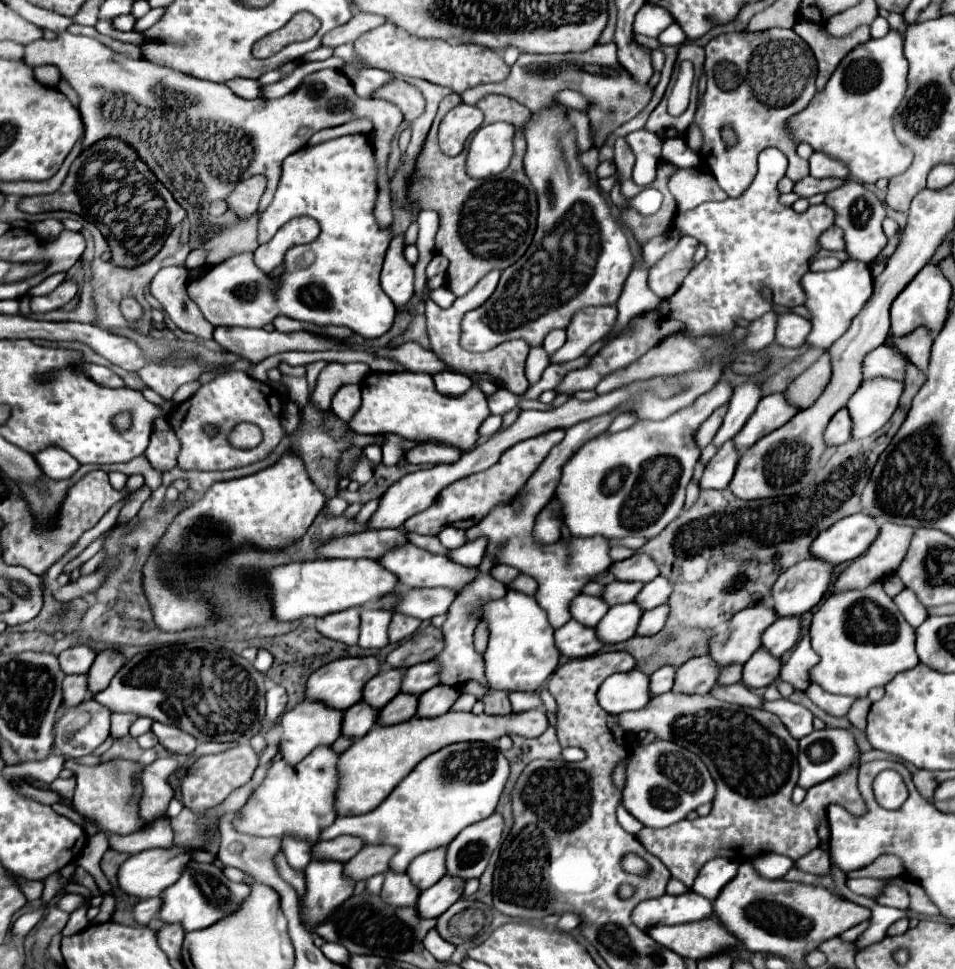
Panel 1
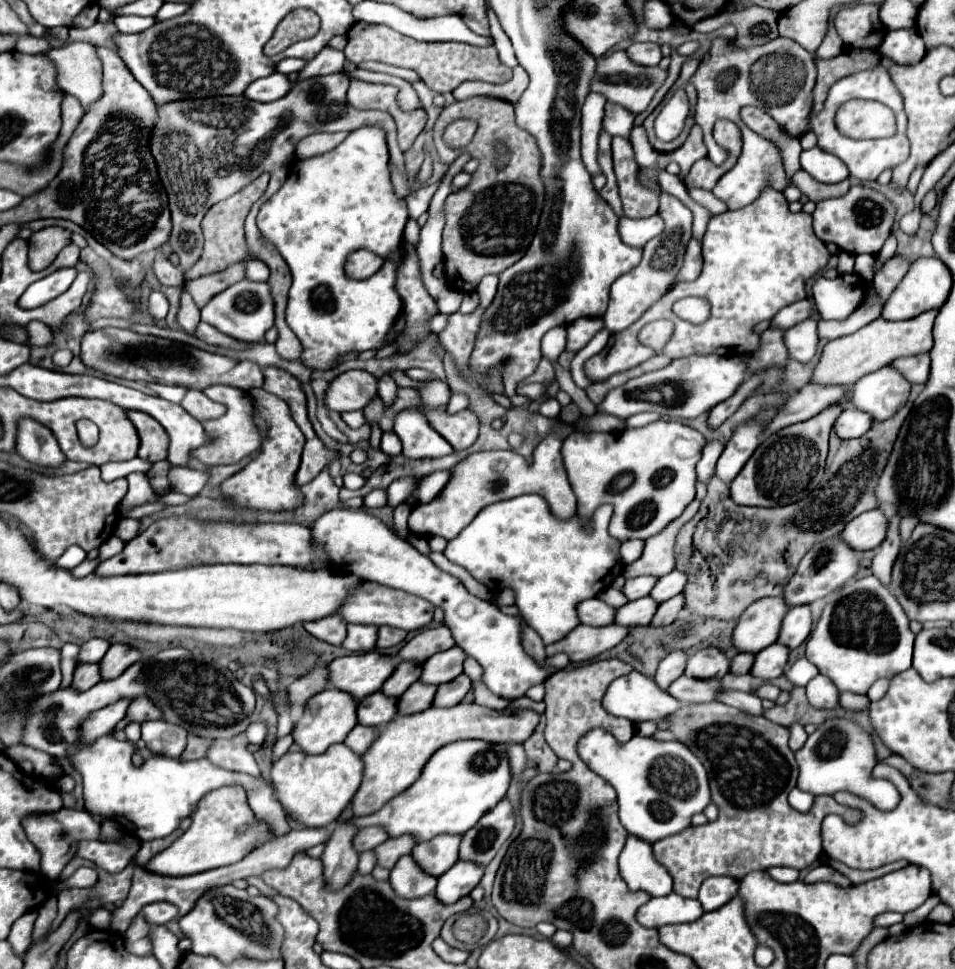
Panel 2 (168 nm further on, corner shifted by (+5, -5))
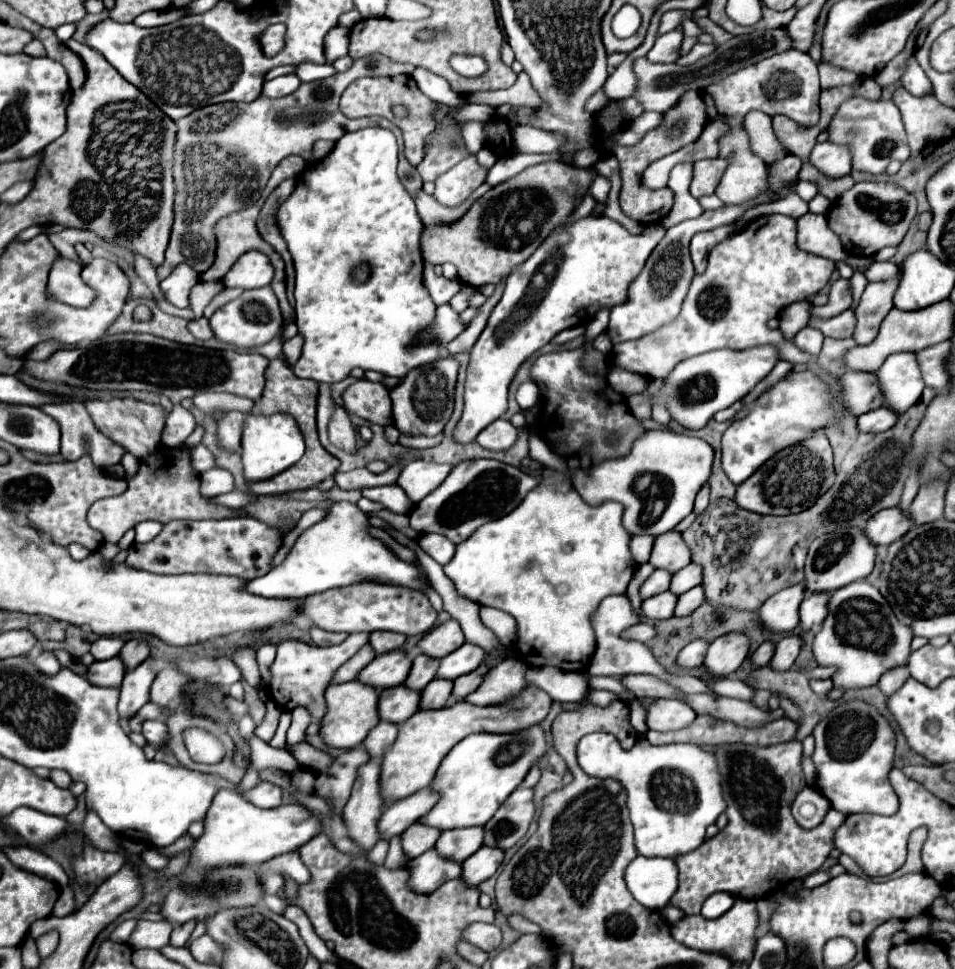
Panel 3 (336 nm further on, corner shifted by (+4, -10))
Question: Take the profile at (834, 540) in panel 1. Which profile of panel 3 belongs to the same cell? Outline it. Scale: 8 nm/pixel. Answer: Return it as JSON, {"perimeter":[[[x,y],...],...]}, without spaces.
{"perimeter":[[[887,508],[871,516],[865,524],[865,536],[873,546],[889,546],[911,528],[911,520],[899,508]]]}

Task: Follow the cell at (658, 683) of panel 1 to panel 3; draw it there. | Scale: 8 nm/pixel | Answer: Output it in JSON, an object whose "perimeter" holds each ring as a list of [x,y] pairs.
{"perimeter":[[[695,640],[691,644],[687,644],[679,656],[677,656],[677,666],[681,670],[691,670],[691,668],[699,668],[703,664],[703,656],[707,652],[707,644],[703,644],[703,640]]]}

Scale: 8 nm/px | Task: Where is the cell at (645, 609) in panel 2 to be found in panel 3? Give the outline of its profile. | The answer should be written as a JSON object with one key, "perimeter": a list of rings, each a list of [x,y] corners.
{"perimeter":[[[663,592],[663,594],[657,594],[657,596],[643,600],[641,612],[649,620],[665,620],[665,618],[673,616],[675,604],[677,604],[677,596],[671,592]]]}

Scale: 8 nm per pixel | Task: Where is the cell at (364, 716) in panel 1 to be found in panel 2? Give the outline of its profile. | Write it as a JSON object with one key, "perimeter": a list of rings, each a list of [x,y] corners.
{"perimeter":[[[382,691],[368,695],[358,705],[358,721],[362,725],[386,725],[398,715],[398,699],[384,695]]]}

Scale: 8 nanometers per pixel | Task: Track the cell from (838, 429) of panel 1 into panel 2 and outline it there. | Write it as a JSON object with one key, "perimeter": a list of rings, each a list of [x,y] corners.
{"perimeter":[[[848,407],[842,411],[842,415],[836,419],[836,433],[842,439],[854,439],[864,435],[870,427],[872,427],[874,419],[870,419],[870,415],[858,411],[856,407]]]}

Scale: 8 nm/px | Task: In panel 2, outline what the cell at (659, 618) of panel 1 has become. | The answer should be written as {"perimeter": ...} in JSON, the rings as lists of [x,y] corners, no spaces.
{"perimeter":[[[676,595],[664,603],[660,603],[654,619],[652,619],[652,625],[654,627],[660,627],[660,625],[670,625],[676,621],[676,617],[680,615],[680,611],[684,609],[684,595]]]}

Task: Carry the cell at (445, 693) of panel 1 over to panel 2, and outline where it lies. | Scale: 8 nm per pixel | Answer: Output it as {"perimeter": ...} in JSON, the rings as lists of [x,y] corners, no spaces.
{"perimeter":[[[458,675],[454,681],[448,681],[444,685],[438,687],[436,699],[434,699],[434,707],[454,707],[458,705],[466,693],[472,689],[472,683],[468,679],[468,675]]]}

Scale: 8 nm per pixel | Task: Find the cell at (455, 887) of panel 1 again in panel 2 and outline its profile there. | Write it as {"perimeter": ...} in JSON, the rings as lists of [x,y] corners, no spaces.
{"perimeter":[[[456,861],[452,869],[448,869],[440,879],[436,887],[436,897],[442,903],[454,903],[460,897],[468,895],[482,879],[484,867],[478,867],[476,863],[462,863]]]}

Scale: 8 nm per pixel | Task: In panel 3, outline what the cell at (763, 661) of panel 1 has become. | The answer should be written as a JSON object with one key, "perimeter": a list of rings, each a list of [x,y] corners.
{"perimeter":[[[785,636],[775,644],[775,654],[769,662],[769,668],[777,672],[791,670],[795,658],[799,656],[799,648],[801,648],[801,640],[797,636]]]}

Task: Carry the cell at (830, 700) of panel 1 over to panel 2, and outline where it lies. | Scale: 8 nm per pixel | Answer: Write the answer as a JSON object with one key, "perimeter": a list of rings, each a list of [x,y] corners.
{"perimeter":[[[824,675],[814,677],[806,685],[806,695],[808,695],[808,701],[818,709],[834,709],[838,705],[838,689]]]}

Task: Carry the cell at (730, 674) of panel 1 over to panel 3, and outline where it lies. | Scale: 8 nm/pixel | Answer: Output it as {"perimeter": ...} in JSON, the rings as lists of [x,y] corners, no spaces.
{"perimeter":[[[763,642],[763,644],[751,654],[751,664],[753,664],[753,668],[763,668],[763,666],[767,666],[769,660],[771,660],[771,656],[773,656],[773,644],[771,644],[771,642]]]}

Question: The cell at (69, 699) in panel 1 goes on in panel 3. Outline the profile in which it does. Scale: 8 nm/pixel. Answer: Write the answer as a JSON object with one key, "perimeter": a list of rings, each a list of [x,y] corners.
{"perimeter":[[[117,656],[113,660],[93,662],[91,666],[87,666],[85,674],[85,678],[95,686],[119,686],[123,676],[125,676],[125,666]]]}

